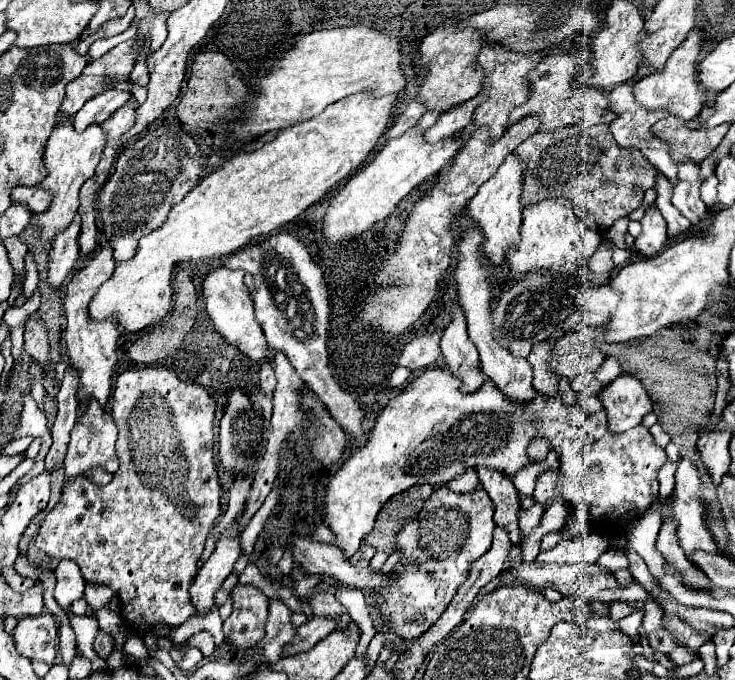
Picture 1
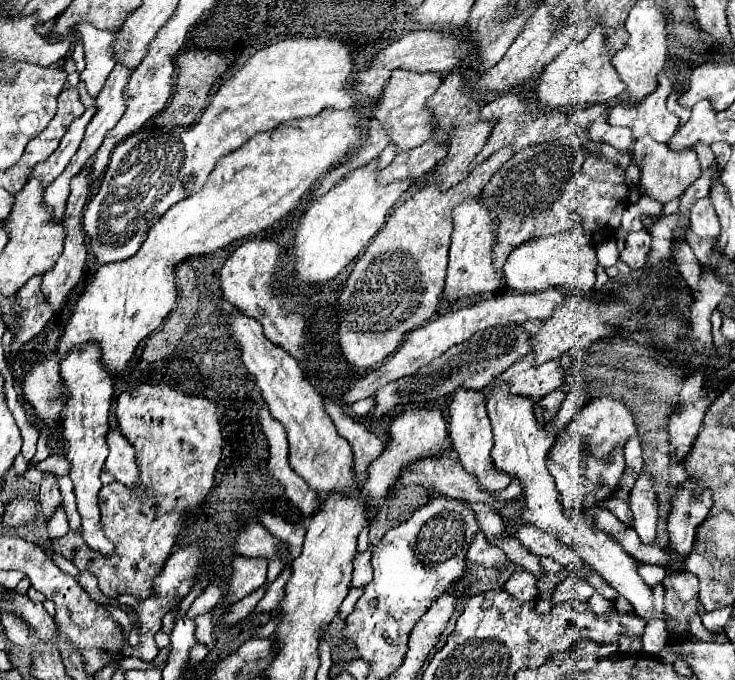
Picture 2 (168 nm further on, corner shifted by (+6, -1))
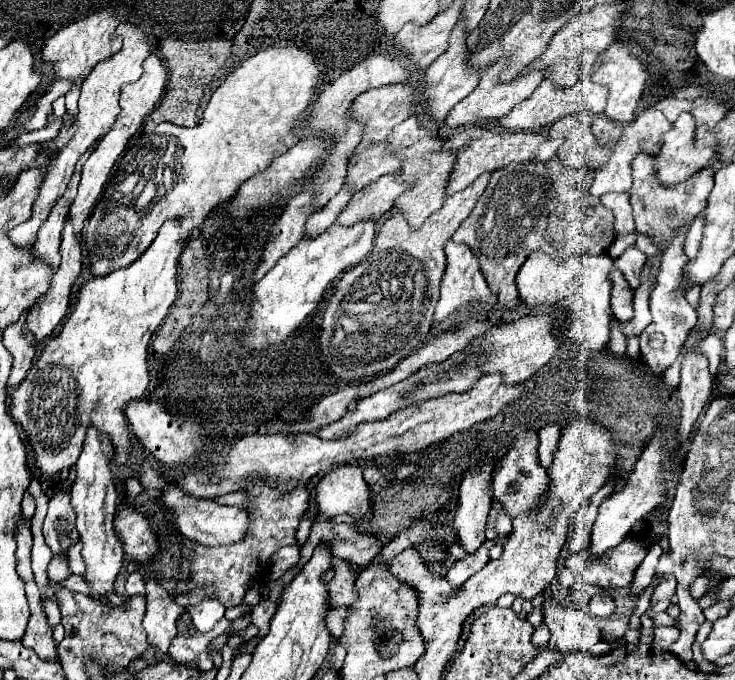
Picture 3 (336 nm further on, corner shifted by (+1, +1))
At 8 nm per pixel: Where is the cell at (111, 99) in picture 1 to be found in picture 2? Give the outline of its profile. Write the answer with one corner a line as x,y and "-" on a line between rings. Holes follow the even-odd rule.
95,106
89,108
89,110
85,110
85,114
83,114
81,118
77,118
77,120
69,126
69,130
67,130
67,134
63,136
63,140
61,140
59,148
55,150
55,154
51,154
45,162
39,162
39,164
33,168
33,176
29,176
29,178
37,178
37,180
43,184
43,188
47,188
47,186
67,168
69,160
73,158
75,150
79,148
79,144
81,144
81,140
83,140
85,128
87,128
89,120
93,118
95,110
97,110

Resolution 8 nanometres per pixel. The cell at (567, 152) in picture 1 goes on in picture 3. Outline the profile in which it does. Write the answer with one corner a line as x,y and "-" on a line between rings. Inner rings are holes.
558,156
548,162
510,164
492,174
484,196
454,232
454,240
466,240
466,244
474,248
490,290
498,296
498,306
502,306
500,310
512,310
518,304
514,278
532,250
548,250
550,256
558,256
558,252
548,244
548,226
552,216
564,220
568,226
578,218
580,234
584,234
584,240
592,240
592,254
608,252
616,240
614,214
600,204
600,198
588,196
592,182
594,170
582,172
568,168
-
568,214
574,218
568,218

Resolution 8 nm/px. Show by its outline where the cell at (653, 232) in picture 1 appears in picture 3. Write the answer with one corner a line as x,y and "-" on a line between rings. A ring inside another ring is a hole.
628,246
626,252
620,258
616,258
616,264
622,270
622,274
628,280
632,290
636,290
640,284
640,272
642,272
644,262
646,262
646,254
642,250
638,250
636,246

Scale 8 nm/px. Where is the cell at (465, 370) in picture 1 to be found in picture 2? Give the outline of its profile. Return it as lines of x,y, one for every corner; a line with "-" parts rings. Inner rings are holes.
457,390
449,404
449,436
453,442
453,450
457,452
457,458
461,466
473,474
479,480
481,490
495,492
503,490
511,484
511,476
497,470
491,460
491,448
493,448
493,434
491,434
491,422
485,410
485,398
481,392
469,392
469,390

